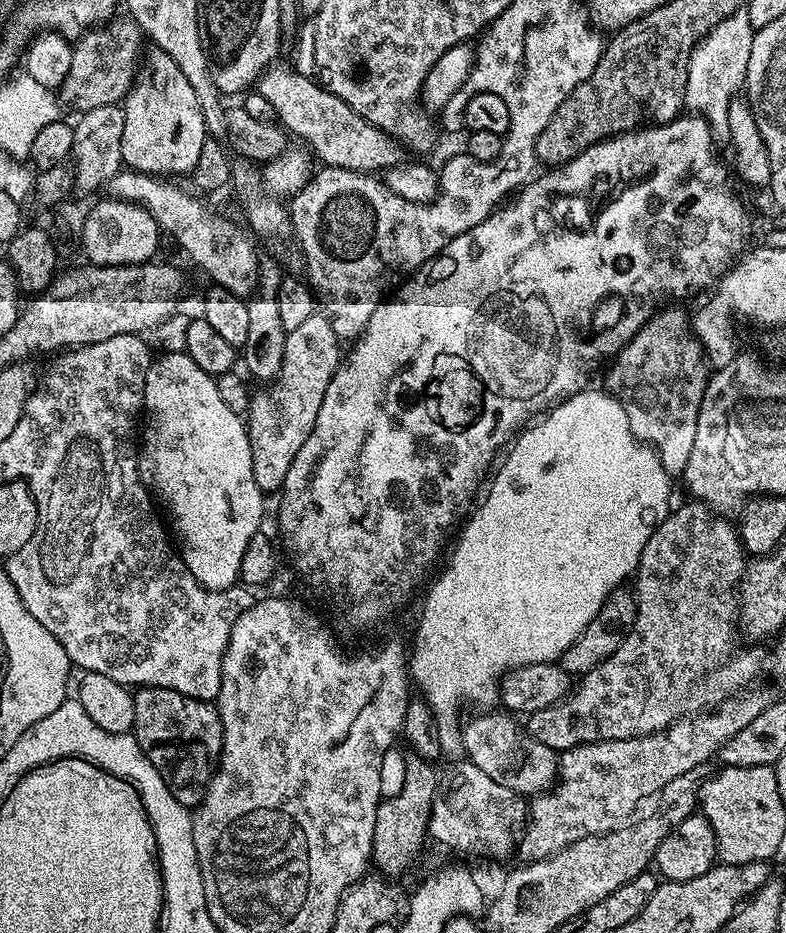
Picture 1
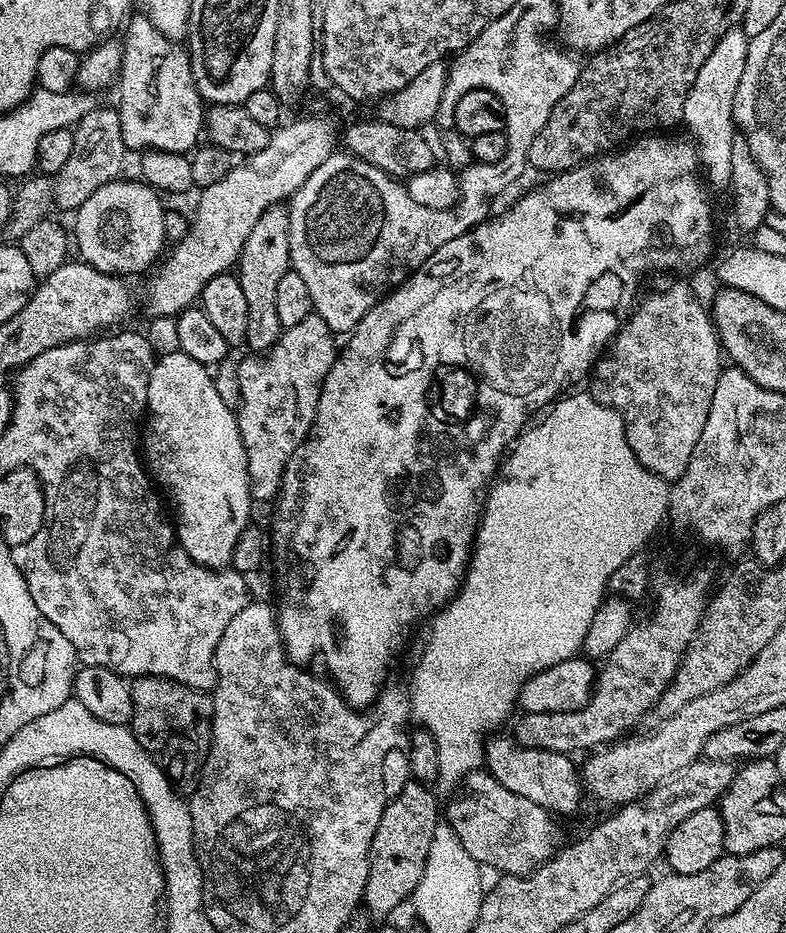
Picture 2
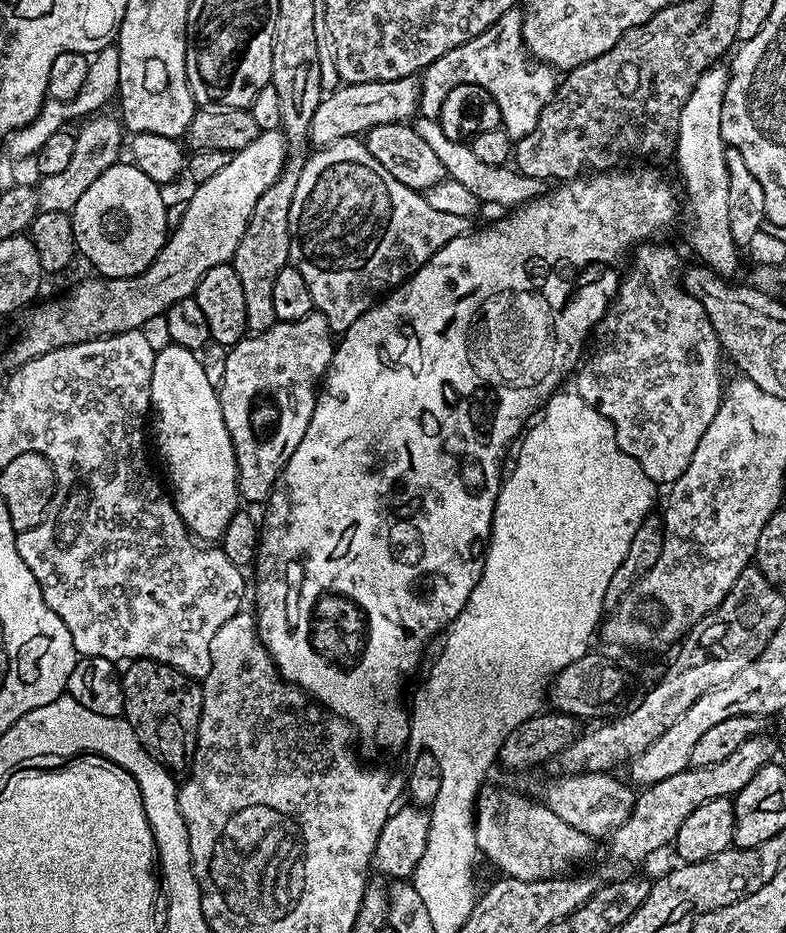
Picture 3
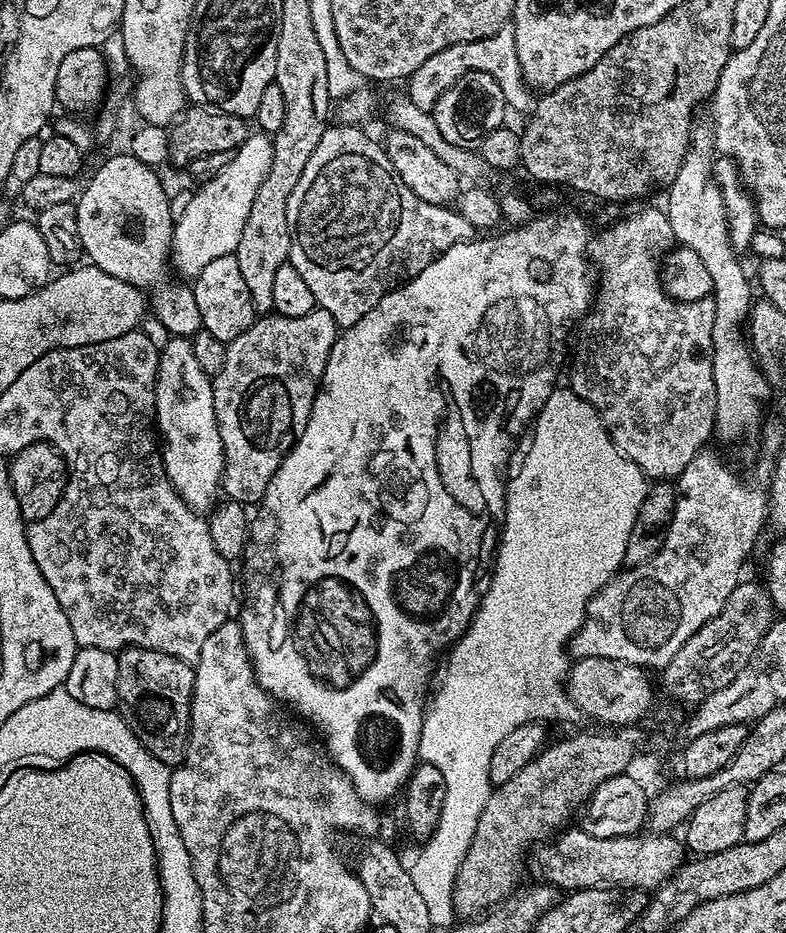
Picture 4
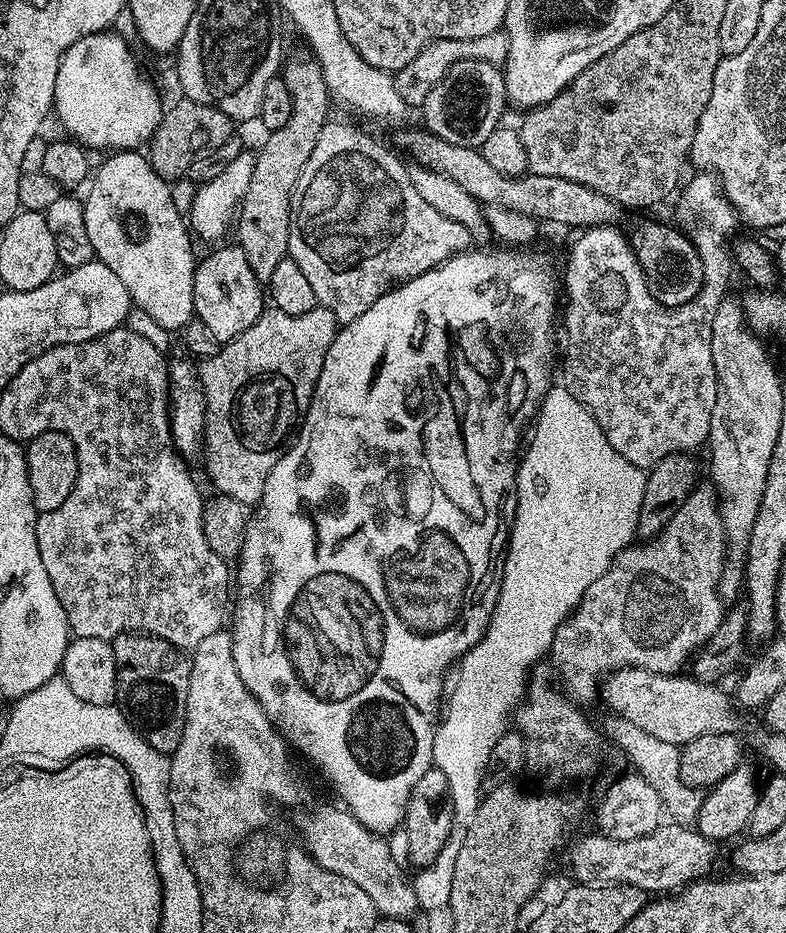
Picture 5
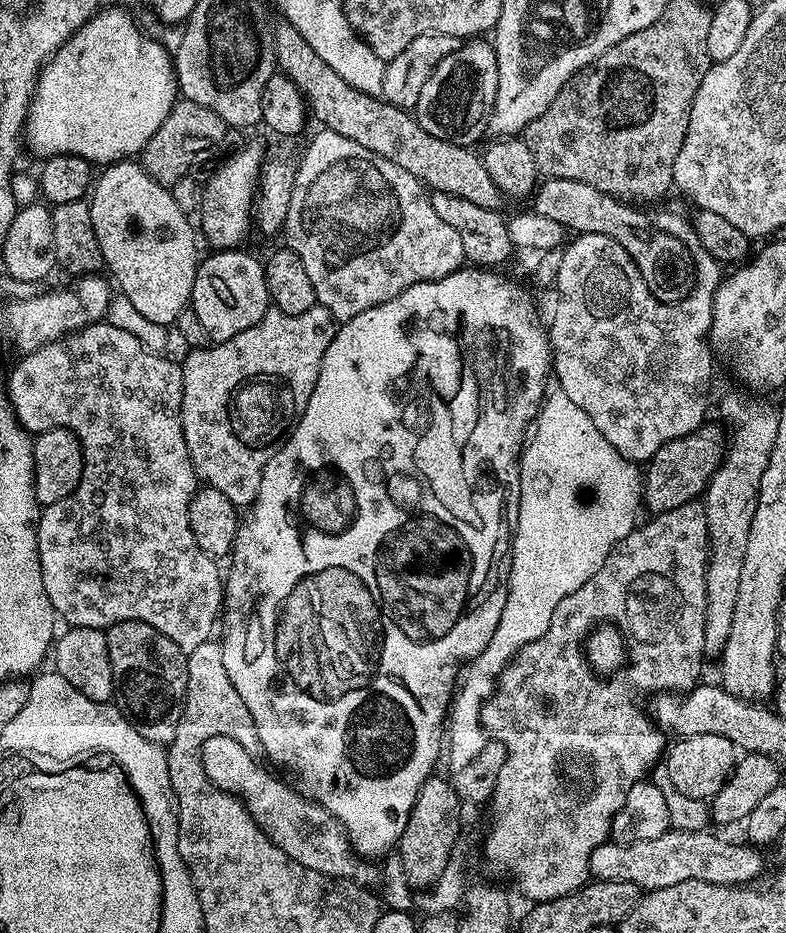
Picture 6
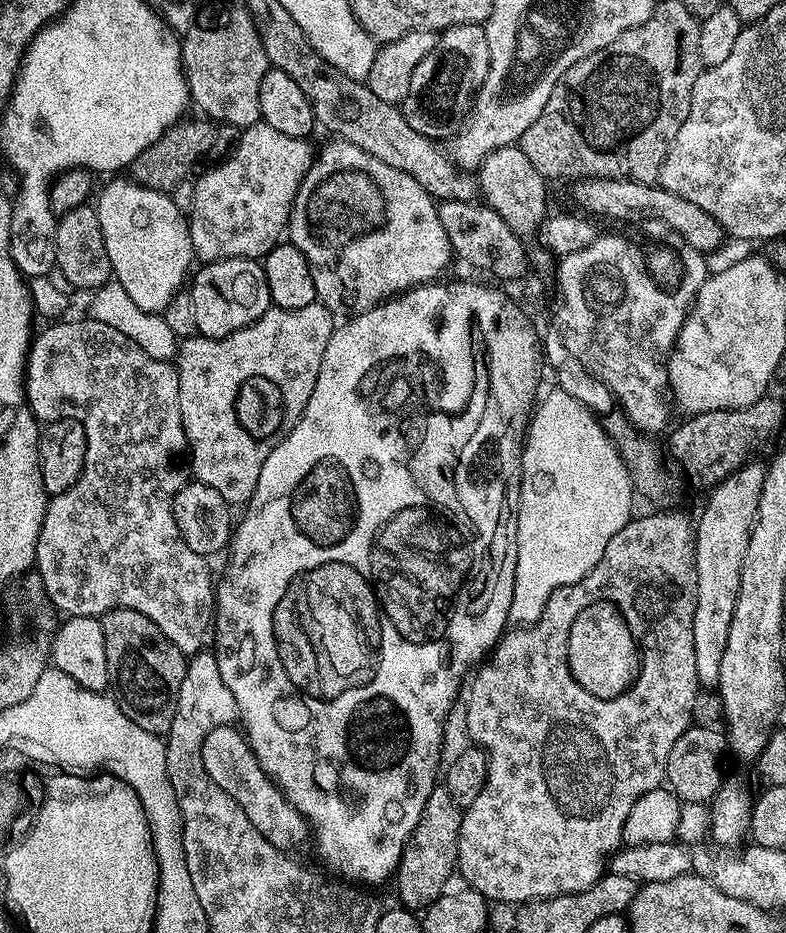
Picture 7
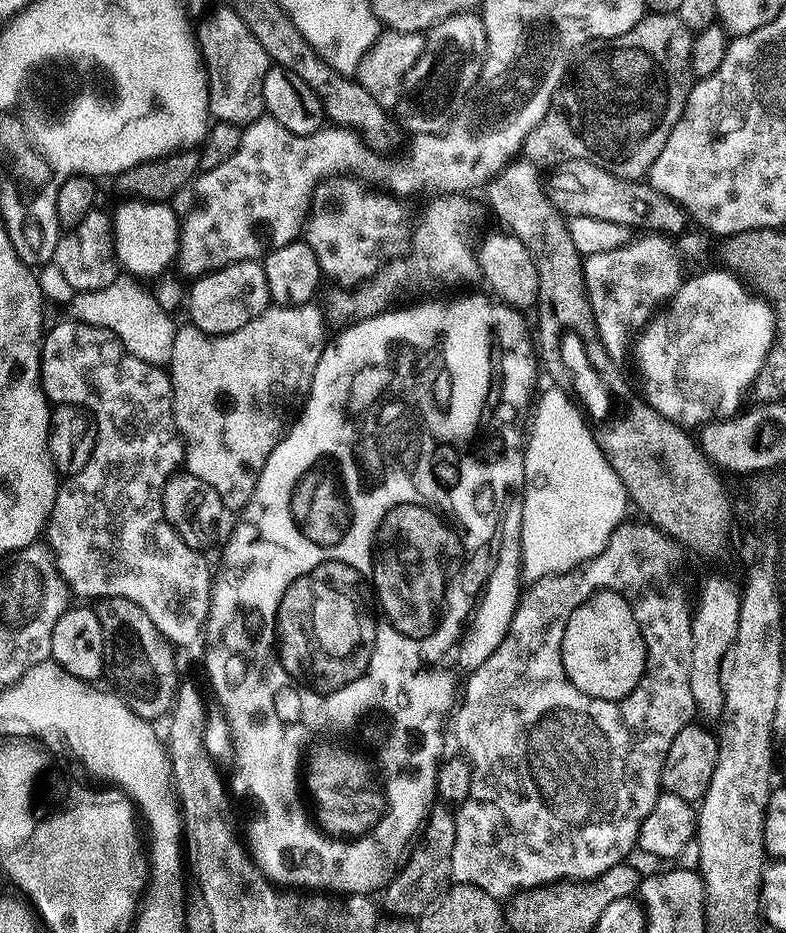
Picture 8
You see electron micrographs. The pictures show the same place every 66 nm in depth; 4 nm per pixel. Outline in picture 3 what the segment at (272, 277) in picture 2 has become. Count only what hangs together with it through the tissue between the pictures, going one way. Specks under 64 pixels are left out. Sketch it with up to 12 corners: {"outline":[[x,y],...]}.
{"outline":[[303,155],[254,206],[230,261],[252,334],[278,323],[274,281],[290,264],[290,202]]}

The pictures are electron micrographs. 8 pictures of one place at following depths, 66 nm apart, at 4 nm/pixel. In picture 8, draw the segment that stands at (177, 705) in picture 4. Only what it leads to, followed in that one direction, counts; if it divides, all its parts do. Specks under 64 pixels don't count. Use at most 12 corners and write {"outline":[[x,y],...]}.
{"outline":[[126,598],[95,605],[104,663],[143,720],[176,699],[173,644]]}

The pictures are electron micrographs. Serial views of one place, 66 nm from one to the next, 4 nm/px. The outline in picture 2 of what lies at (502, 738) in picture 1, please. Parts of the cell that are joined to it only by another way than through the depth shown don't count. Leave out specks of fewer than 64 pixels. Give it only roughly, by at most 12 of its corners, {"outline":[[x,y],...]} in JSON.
{"outline":[[486,744],[486,768],[506,790],[550,813],[580,808],[573,757],[521,748]]}

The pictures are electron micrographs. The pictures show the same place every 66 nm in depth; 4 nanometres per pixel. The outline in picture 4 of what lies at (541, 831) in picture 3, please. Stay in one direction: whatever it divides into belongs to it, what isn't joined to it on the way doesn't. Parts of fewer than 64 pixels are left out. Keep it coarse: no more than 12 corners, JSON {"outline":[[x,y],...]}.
{"outline":[[561,831],[540,852],[560,890],[656,890],[686,860],[676,834]]}

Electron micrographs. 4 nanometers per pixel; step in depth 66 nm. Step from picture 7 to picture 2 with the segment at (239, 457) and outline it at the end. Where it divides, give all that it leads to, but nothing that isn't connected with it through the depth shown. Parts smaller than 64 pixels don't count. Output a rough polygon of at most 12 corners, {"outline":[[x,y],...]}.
{"outline":[[315,314],[239,361],[253,501],[275,501],[338,344]]}

